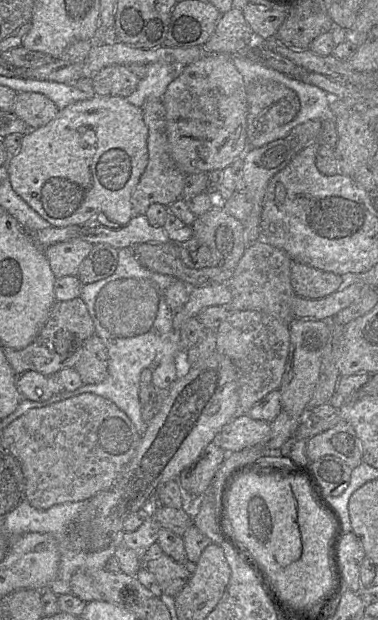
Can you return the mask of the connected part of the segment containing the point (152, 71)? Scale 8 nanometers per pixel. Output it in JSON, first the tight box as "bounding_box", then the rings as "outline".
{"bounding_box":[126,64,180,107],"outline":[[[147,64],[147,74],[139,80],[136,90],[126,97],[136,107],[142,107],[148,100],[161,100],[167,86],[179,75],[180,67],[169,64]]]}

